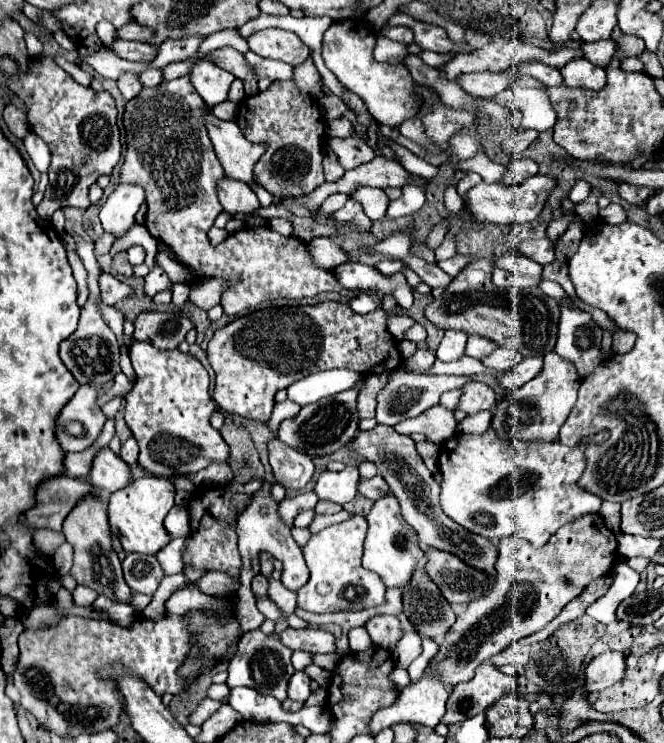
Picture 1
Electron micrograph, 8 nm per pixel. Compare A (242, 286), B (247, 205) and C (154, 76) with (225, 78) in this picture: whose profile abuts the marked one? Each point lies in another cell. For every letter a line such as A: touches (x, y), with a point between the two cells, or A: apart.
A: touches (197, 93)
B: apart
C: apart

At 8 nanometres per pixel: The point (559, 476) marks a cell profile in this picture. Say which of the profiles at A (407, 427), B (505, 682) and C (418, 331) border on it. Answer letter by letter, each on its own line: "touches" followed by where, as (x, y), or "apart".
A: touches (446, 438)
B: apart
C: apart

